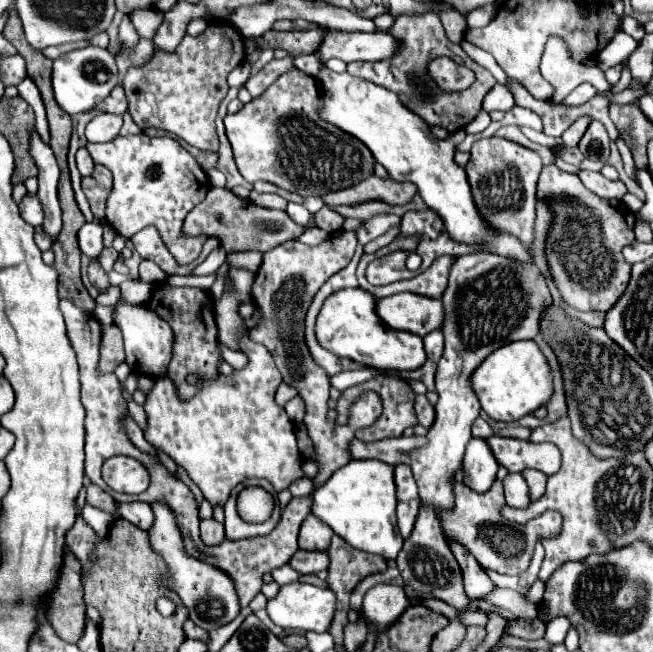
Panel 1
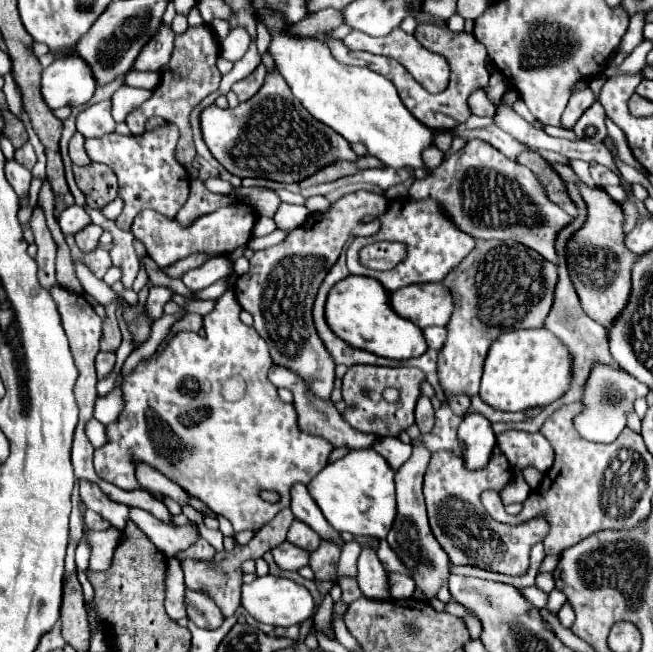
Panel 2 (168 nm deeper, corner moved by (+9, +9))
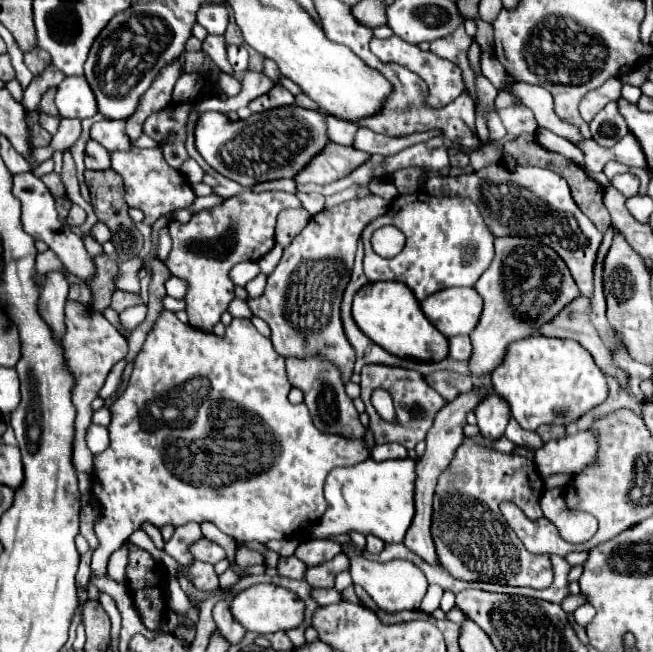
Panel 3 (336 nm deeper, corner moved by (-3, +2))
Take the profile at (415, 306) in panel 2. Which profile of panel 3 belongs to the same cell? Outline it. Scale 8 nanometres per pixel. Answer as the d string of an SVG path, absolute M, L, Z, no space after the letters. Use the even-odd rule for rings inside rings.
M444 288L420 302L424 316L444 334L470 334L482 312L482 298L474 288Z

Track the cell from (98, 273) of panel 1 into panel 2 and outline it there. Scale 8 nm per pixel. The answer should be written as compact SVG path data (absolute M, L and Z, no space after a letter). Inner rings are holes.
M90 223L90 225L86 225L82 231L76 233L76 243L78 243L78 247L80 247L84 253L88 253L88 251L96 249L100 235L102 235L102 227Z

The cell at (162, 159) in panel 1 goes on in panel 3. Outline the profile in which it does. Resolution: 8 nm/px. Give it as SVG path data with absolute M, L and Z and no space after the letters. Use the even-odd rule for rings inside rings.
M158 144L156 148L132 146L126 152L112 152L110 160L112 160L112 170L116 170L124 180L124 186L126 186L124 200L128 202L128 206L144 212L142 222L146 226L152 226L162 214L170 214L174 210L192 206L196 200L196 194L192 192L184 176L166 164L164 154L162 154L162 144Z

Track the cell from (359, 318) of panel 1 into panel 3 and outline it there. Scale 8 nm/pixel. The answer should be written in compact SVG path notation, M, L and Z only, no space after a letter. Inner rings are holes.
M368 282L354 296L354 322L360 330L384 350L398 358L416 358L420 362L440 362L448 356L448 340L422 314L420 302L410 294L410 288L400 282Z

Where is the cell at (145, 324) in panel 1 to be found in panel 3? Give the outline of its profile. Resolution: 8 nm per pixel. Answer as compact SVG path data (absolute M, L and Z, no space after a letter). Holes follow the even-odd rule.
M26 172L26 174L16 174L14 176L14 188L12 188L14 196L22 202L22 226L24 230L34 238L34 240L42 240L48 244L48 248L60 258L60 262L64 264L64 268L78 276L82 282L90 282L96 276L96 264L94 258L86 252L84 242L80 236L76 236L66 222L60 220L58 212L56 212L56 204L52 194L48 192L48 188L44 186L44 182L40 178L36 178L34 174Z

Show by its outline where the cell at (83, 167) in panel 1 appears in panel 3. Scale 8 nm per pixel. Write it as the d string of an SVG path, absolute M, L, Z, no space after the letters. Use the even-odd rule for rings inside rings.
M88 140L84 162L88 170L106 170L110 168L110 152L104 146L100 146L96 140Z

